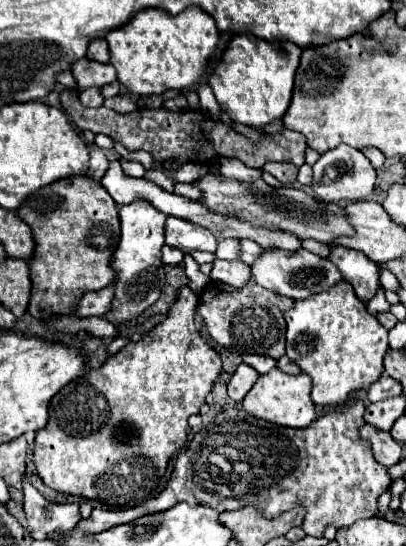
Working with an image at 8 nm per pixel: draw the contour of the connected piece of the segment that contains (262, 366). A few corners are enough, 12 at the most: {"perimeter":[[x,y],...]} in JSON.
{"perimeter":[[259,354],[243,356],[243,362],[259,374],[275,368],[275,360]]}

